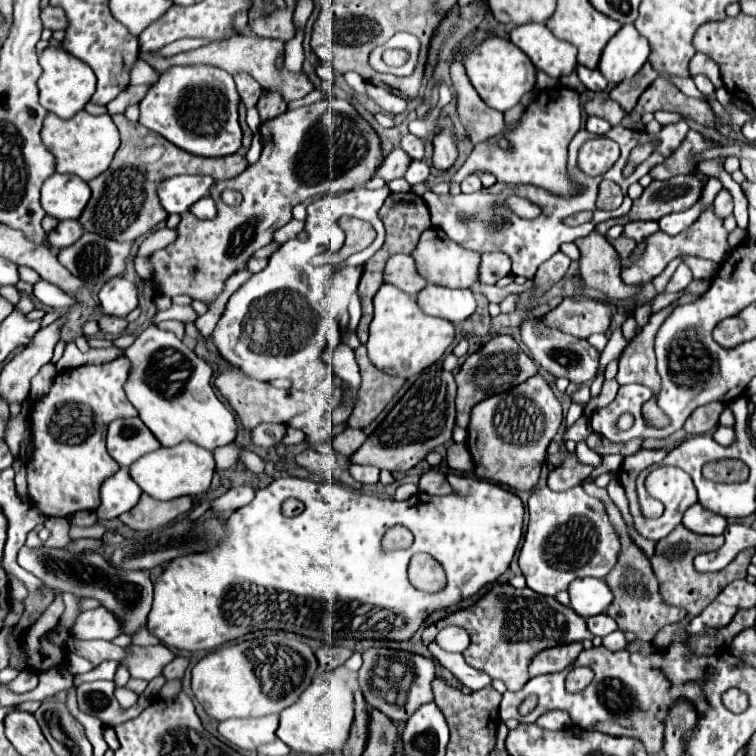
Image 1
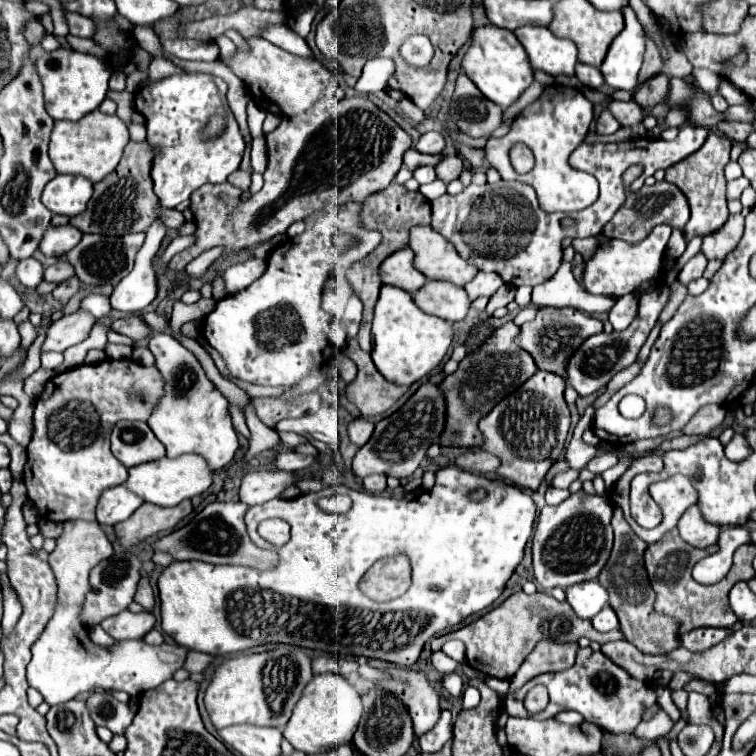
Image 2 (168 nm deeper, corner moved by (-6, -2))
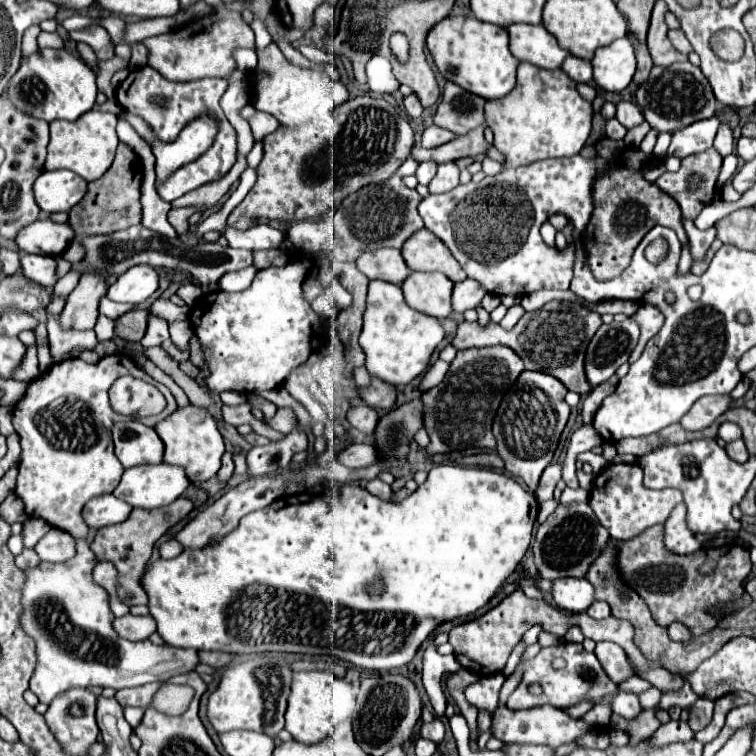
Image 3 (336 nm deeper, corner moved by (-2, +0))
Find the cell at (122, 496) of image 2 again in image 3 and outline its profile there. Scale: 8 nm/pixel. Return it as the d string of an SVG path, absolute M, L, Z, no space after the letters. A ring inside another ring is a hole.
M104 494L104 496L92 498L84 506L82 516L90 528L98 530L98 528L104 528L110 524L124 522L130 512L132 512L132 508L126 502L118 500L114 494Z

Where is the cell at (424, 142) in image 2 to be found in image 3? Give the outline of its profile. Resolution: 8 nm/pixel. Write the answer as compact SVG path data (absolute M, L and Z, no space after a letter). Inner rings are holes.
M432 124L432 126L428 126L428 128L424 130L424 134L422 134L422 146L424 146L424 148L436 148L436 146L440 146L440 144L450 142L452 138L456 138L456 134L452 134L450 130L444 130L444 128Z

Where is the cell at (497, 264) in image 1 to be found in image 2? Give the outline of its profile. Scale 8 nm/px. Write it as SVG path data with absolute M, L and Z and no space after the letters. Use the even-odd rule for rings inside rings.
M478 272L474 280L464 286L464 290L468 292L470 300L476 300L478 296L492 296L502 284L504 280L500 280L498 272Z

